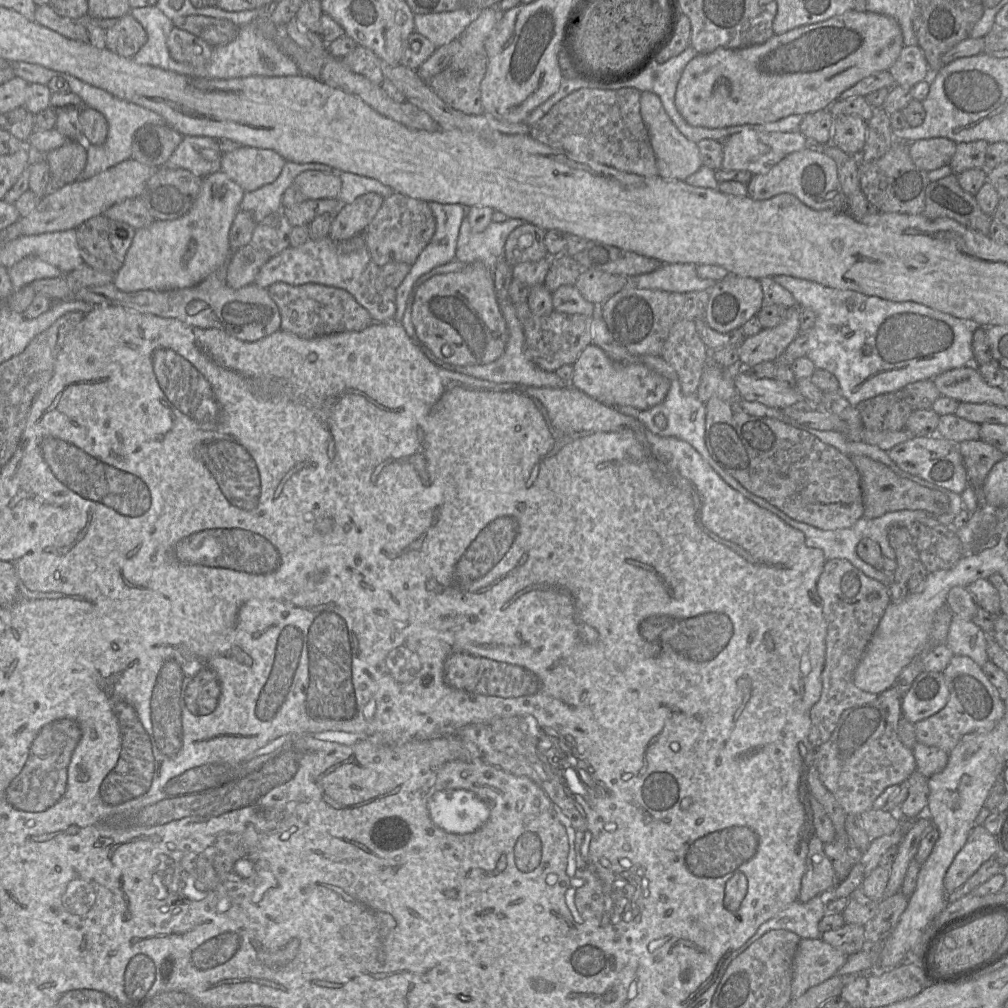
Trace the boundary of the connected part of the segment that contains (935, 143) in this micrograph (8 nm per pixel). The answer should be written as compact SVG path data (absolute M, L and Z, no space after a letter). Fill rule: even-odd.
M943 137L916 140L909 144L909 154L917 168L929 172L949 165L956 146L956 142Z

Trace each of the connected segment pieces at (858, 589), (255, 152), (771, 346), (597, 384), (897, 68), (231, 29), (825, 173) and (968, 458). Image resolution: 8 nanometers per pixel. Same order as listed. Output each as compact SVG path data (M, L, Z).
M832 559L825 563L817 581L817 593L827 623L827 635L821 696L810 711L809 741L815 748L830 738L845 710L877 699L877 694L863 691L854 684L853 674L886 608L892 602L889 586L867 576L845 559Z
M241 146L223 154L221 171L245 192L274 182L286 160L274 150Z
M798 305L787 308L785 318L777 326L744 338L738 349L739 362L744 368L764 361L776 361L800 333L801 309Z
M594 344L588 345L573 364L573 376L570 383L607 406L614 408L632 406L639 410L647 410L660 404L671 386L668 378L651 370L647 365L616 362L602 348Z
M904 45L899 57L888 71L893 76L895 85L903 87L912 87L931 76L931 70L922 49L913 45Z
M204 15L180 16L172 20L174 26L201 38L212 47L222 46L237 38L240 26L223 18Z
M814 144L787 155L767 173L753 175L747 190L748 196L754 200L767 200L778 194L789 193L814 210L846 205L835 161Z
M981 440L958 443L970 485L983 486L992 467L1005 455L996 447Z

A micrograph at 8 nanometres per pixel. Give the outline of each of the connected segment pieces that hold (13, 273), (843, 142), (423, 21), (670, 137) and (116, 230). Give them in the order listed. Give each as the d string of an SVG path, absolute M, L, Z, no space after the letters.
M27 257L8 269L13 292L30 285L33 281L57 278L62 272L55 266L35 257Z
M841 115L834 119L830 144L847 154L857 156L862 151L867 136L867 122L858 116Z
M461 7L448 12L415 14L415 31L439 48L457 40L479 12Z
M650 91L642 92L640 114L649 134L660 177L684 181L703 166L697 143L687 139L678 130L666 113L659 96Z
M103 214L88 219L75 230L84 264L97 271L115 274L122 267L136 233L129 224Z

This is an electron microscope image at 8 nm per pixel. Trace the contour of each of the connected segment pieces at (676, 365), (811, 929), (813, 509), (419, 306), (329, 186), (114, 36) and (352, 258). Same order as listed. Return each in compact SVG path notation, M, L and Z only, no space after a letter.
M681 320L670 329L662 348L661 357L676 371L681 392L684 395L696 393L709 352L697 333L695 320Z
M819 895L807 902L801 902L796 900L789 904L784 910L779 912L773 918L764 922L757 930L757 932L749 939L747 942L738 950L735 951L736 954L743 952L748 948L754 941L759 939L762 935L770 930L784 929L796 933L801 939L817 939L821 937L821 932L819 930L819 922L826 914L825 905L827 902L826 895Z
M712 397L706 402L705 445L711 459L723 471L735 478L747 491L763 498L785 513L788 517L798 522L803 522L822 530L837 530L853 526L859 518L864 516L861 480L853 459L837 448L823 443L819 438L805 430L801 430L775 418L749 415L743 410L740 401L724 401L717 397Z
M482 262L467 264L462 270L437 274L419 283L414 291L411 320L416 333L416 342L425 346L437 359L451 365L484 365L498 359L505 350L508 329L498 306L494 289L492 269Z
M306 170L295 178L292 186L295 186L307 199L337 199L342 182L336 171L324 173Z
M130 14L124 15L113 26L106 29L106 48L126 58L132 58L147 42L147 33Z
M357 235L342 241L325 237L319 240L309 240L299 247L288 247L267 260L260 268L253 284L268 289L277 282L290 285L317 283L342 288L369 312L372 322L395 321L396 289L384 284L380 275L380 267L372 260L365 245L364 235Z

